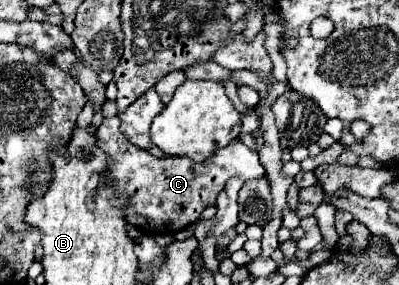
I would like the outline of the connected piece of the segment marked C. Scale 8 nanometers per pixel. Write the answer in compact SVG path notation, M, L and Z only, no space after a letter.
M119 117L103 119L101 127L97 129L97 145L109 157L107 169L115 187L121 193L129 195L129 203L125 207L127 221L135 227L141 227L147 235L159 233L177 233L189 225L193 225L201 211L209 205L215 205L219 191L225 183L235 177L263 177L265 169L259 163L259 155L249 151L245 143L233 141L221 153L215 153L205 165L189 161L187 157L153 157L149 151L135 149L125 141L125 135L119 133Z

